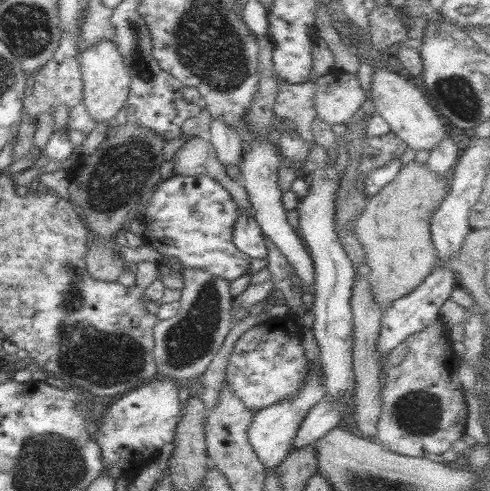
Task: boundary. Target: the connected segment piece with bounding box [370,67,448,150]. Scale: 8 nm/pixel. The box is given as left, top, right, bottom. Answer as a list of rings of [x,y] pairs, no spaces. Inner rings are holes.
[[[374,67],[370,103],[374,113],[389,125],[393,135],[399,136],[414,150],[432,150],[444,137],[448,137],[446,122],[430,105],[428,96],[416,85],[386,68]]]

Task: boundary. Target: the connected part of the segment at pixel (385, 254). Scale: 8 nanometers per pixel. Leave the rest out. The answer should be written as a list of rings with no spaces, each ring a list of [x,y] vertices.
[[[415,160],[402,165],[398,176],[392,183],[380,189],[366,201],[365,207],[355,222],[360,244],[365,248],[368,266],[371,268],[367,281],[369,282],[372,296],[384,310],[395,300],[410,294],[434,269],[438,260],[437,250],[432,242],[429,224],[433,212],[447,195],[445,180],[434,176],[426,163]]]

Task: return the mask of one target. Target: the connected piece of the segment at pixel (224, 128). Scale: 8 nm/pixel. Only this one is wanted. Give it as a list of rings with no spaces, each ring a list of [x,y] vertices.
[[[213,119],[210,125],[210,142],[214,145],[218,160],[225,166],[238,166],[242,162],[243,140],[223,120]]]

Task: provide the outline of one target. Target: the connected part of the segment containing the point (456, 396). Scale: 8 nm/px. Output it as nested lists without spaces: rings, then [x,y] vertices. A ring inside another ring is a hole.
[[[438,315],[434,324],[422,332],[406,338],[408,353],[399,365],[388,369],[388,378],[382,392],[381,416],[377,424],[377,443],[382,448],[410,457],[442,455],[452,449],[452,444],[465,434],[468,406],[463,386],[458,378],[461,360],[446,331],[446,324]]]

